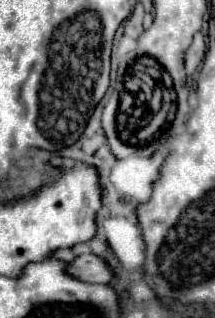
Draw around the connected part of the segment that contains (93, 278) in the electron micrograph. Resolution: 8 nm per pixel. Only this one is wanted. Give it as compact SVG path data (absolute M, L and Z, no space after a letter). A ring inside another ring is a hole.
M80 254L76 256L66 272L82 282L88 282L88 284L106 284L110 280L110 270L106 266L106 262L94 254Z

